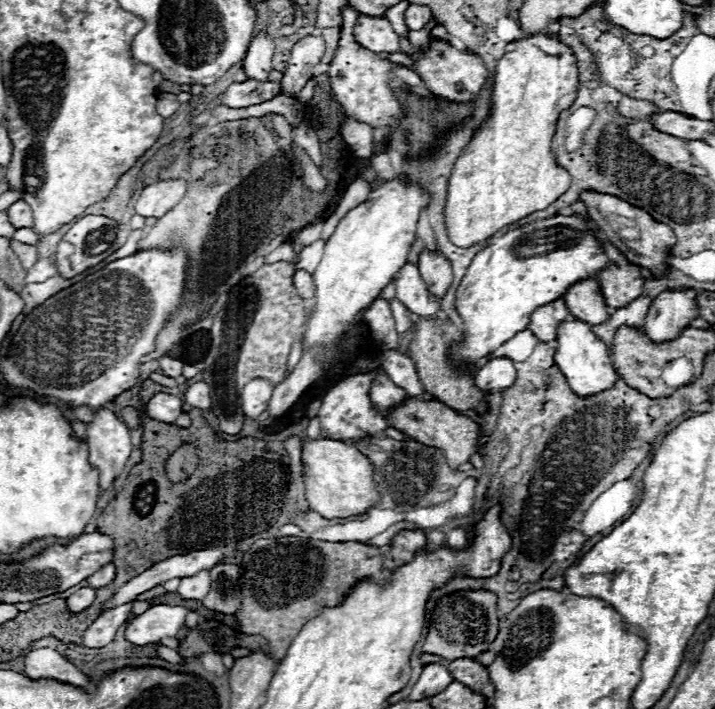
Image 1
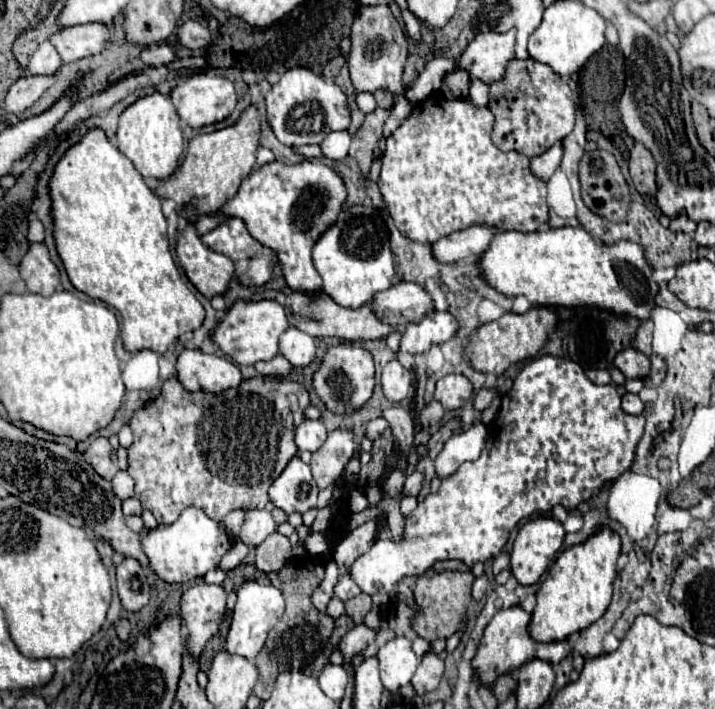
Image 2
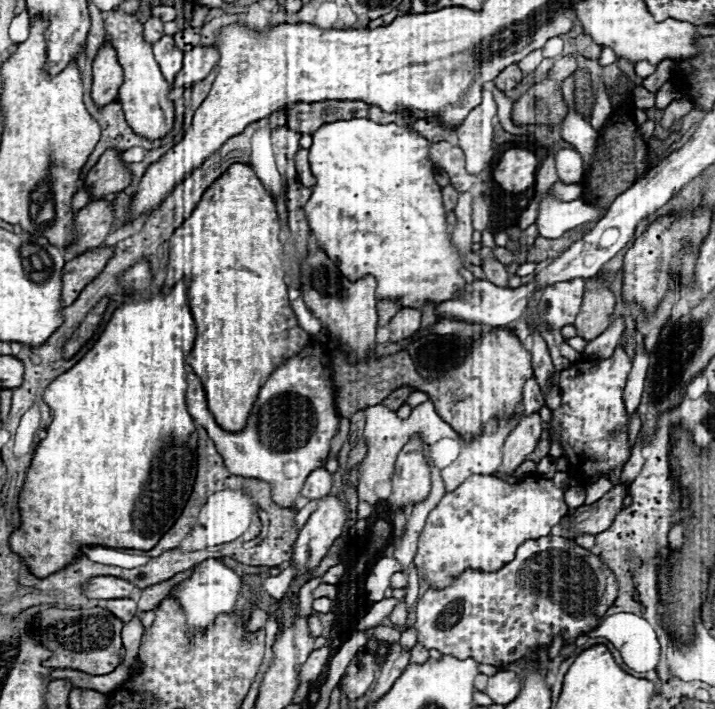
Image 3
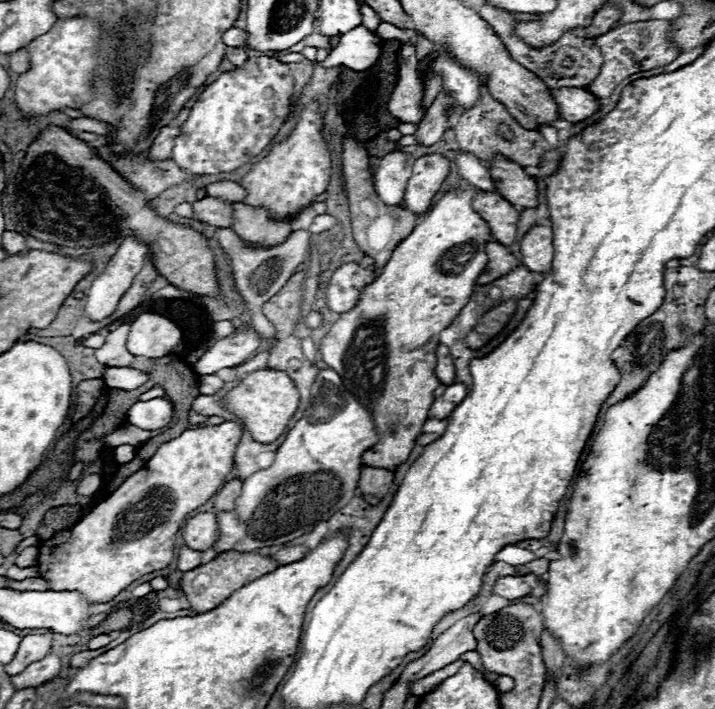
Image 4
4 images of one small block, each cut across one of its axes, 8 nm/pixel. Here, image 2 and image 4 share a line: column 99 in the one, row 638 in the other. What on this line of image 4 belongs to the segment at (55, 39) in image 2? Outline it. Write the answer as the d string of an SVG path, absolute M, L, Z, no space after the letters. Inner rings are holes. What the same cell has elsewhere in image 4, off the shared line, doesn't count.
M30 634L24 636L18 648L18 654L14 656L14 660L4 668L6 674L14 676L20 674L22 670L26 670L26 666L30 666L30 662L38 662L38 658L44 658L52 648L52 634Z

